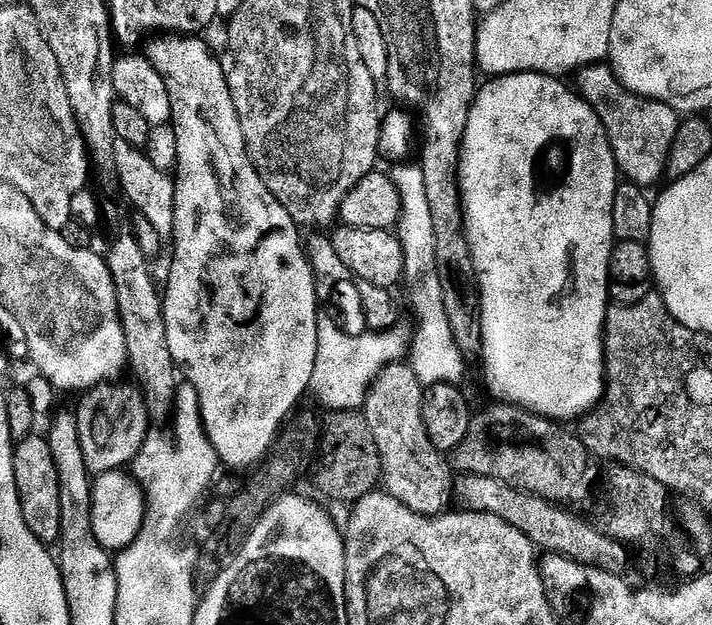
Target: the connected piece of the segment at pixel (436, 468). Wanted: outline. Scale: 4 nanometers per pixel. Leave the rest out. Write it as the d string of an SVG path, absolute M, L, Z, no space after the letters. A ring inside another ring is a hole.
M397 362L380 370L371 385L362 407L362 414L367 425L374 433L380 457L383 460L382 484L385 491L408 509L420 516L429 518L443 515L451 507L452 492L456 490L456 476L453 465L446 462L447 458L430 440L424 420L425 389L415 376L411 366Z

